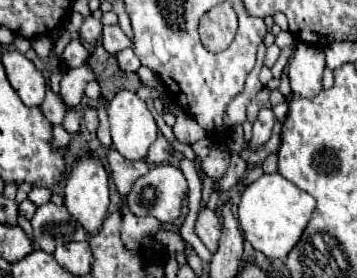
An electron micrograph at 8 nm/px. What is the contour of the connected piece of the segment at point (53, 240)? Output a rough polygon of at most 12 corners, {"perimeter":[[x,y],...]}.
{"perimeter":[[40,206],[30,220],[44,252],[86,240],[66,206]]}

